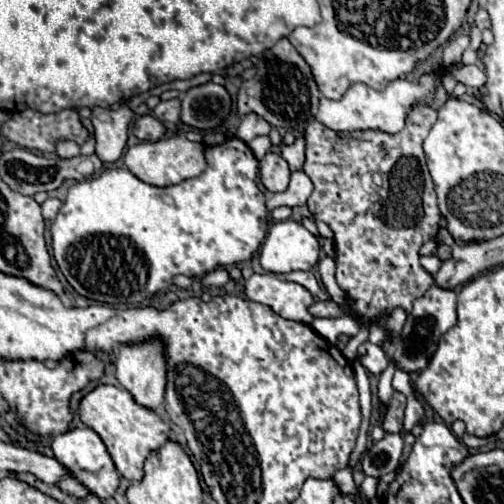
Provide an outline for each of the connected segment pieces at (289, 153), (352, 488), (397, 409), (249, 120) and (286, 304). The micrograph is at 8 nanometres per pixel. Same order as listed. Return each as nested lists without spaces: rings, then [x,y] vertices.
[[[298,137],[296,139],[296,143],[294,145],[280,145],[280,149],[282,149],[282,157],[288,161],[288,165],[290,165],[290,171],[298,171],[298,169],[302,169],[304,167],[304,139],[302,137]]]
[[[346,467],[346,469],[340,469],[334,477],[332,477],[334,481],[336,481],[336,487],[342,491],[342,493],[346,493],[346,495],[357,496],[357,486],[354,485],[354,479],[352,479],[352,471],[350,471],[350,467]]]
[[[394,391],[394,399],[390,409],[384,415],[384,431],[386,433],[396,433],[402,429],[402,419],[404,419],[404,407],[406,407],[406,395]]]
[[[250,113],[250,115],[242,117],[242,123],[238,125],[236,137],[250,143],[258,135],[268,135],[268,131],[270,131],[270,125],[262,117],[258,117],[256,113]]]
[[[256,273],[246,281],[244,293],[250,301],[268,305],[286,319],[300,321],[306,325],[310,325],[314,319],[308,313],[308,307],[314,303],[314,297],[306,287],[298,283],[286,283],[274,275]]]

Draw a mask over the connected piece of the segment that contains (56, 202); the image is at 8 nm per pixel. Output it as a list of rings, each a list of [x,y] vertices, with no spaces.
[[[48,197],[44,203],[42,203],[42,215],[44,215],[44,219],[48,219],[48,221],[52,221],[54,217],[56,217],[56,213],[60,211],[60,199],[54,199],[54,197]]]

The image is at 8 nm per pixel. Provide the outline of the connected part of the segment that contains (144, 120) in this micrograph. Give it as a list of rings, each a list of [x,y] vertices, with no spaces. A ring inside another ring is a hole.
[[[142,115],[134,119],[130,129],[140,141],[158,141],[164,135],[164,125],[152,115]]]

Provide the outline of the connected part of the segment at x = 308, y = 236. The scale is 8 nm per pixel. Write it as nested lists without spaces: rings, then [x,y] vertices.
[[[286,219],[270,227],[260,249],[260,265],[272,273],[312,271],[318,253],[318,239],[302,223]]]

